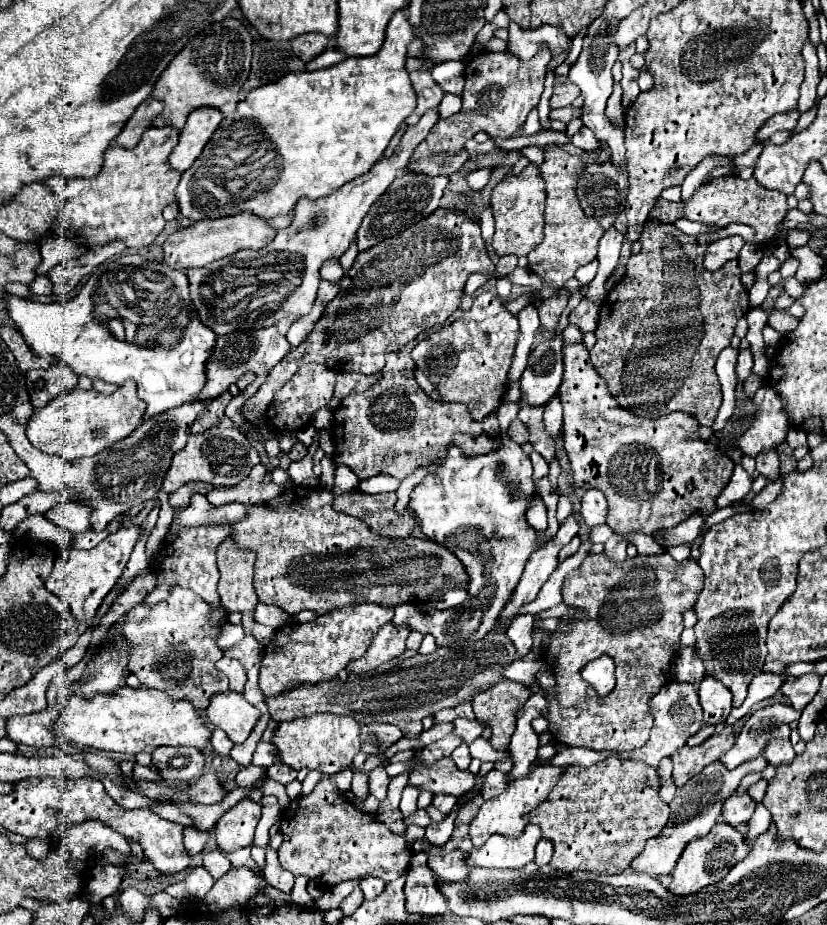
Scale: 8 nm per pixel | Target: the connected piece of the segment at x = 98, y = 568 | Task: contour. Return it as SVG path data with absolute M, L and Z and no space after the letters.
M132 524L128 528L120 528L118 532L106 536L96 548L92 550L76 550L72 548L64 556L60 556L54 564L52 574L46 580L46 588L54 592L58 598L66 600L66 604L72 608L72 614L80 624L86 624L88 628L92 626L96 612L100 604L104 602L106 594L116 586L118 578L122 576L122 570L126 568L126 562L138 544L142 534L142 528L138 524Z

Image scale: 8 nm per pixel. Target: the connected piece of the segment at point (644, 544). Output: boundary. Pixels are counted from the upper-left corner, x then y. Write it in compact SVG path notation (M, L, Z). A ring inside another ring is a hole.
M630 532L624 538L626 538L628 544L630 542L636 544L640 554L660 554L660 552L664 552L664 548L658 542L654 542L652 536L646 536L646 534L640 534L640 532Z

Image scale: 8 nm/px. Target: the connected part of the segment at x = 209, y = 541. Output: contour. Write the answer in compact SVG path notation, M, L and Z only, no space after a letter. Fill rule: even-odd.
M192 526L178 532L178 538L172 544L164 542L154 564L150 566L158 574L158 582L156 582L156 588L146 596L146 602L156 604L164 600L168 594L168 588L178 584L178 586L194 590L202 600L210 604L220 604L218 592L216 592L216 584L220 578L220 572L216 566L216 548L226 534L230 534L230 530L222 526Z

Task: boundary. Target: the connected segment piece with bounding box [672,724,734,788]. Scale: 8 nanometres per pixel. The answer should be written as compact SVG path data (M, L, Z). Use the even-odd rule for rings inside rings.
M728 724L716 726L714 734L706 738L698 746L682 746L672 754L672 780L678 788L682 788L692 776L696 776L706 764L718 760L724 752L728 752L734 744L734 732Z

